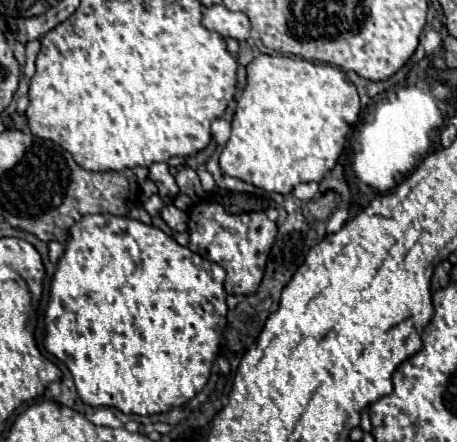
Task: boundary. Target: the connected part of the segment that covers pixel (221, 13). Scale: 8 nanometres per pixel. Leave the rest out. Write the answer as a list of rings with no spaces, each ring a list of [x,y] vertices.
[[[211,6],[203,10],[203,26],[221,34],[223,38],[235,38],[243,42],[249,38],[251,22],[243,12],[231,12],[225,6]]]

